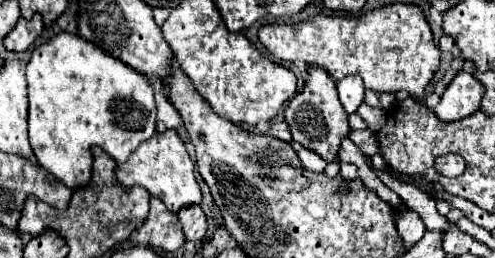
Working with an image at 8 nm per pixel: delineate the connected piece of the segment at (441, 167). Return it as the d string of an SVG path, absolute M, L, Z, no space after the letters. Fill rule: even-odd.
M441 155L435 159L435 171L439 175L445 175L445 177L457 177L461 175L465 169L465 161L461 159L461 155Z

